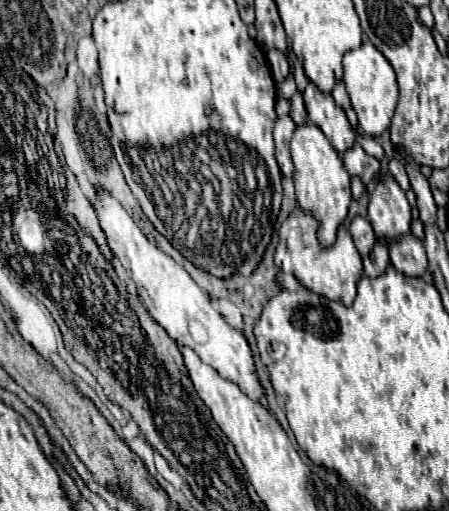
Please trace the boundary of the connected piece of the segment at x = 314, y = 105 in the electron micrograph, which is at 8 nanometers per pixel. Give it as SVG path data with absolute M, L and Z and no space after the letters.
M308 82L304 90L304 104L308 118L324 132L324 136L340 154L350 148L350 144L356 140L356 132L348 124L344 110L336 106L330 94L320 92L314 82Z

